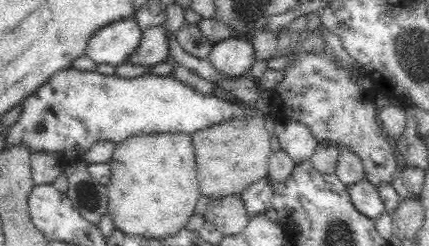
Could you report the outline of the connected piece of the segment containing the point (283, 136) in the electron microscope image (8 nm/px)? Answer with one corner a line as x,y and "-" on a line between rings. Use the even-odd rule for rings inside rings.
276,122
275,134
281,151
287,151
294,165
310,160
315,150
322,145
301,122

